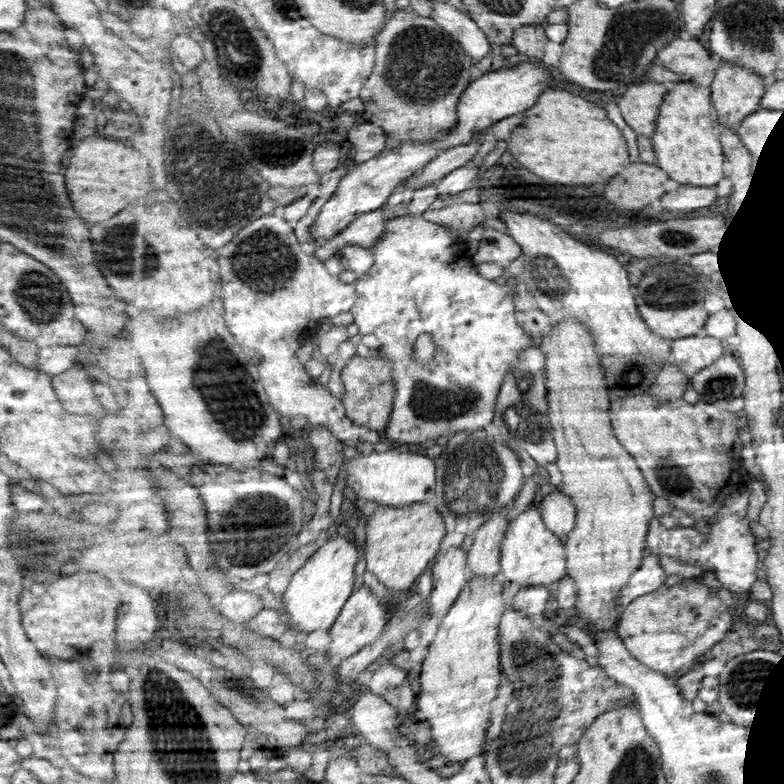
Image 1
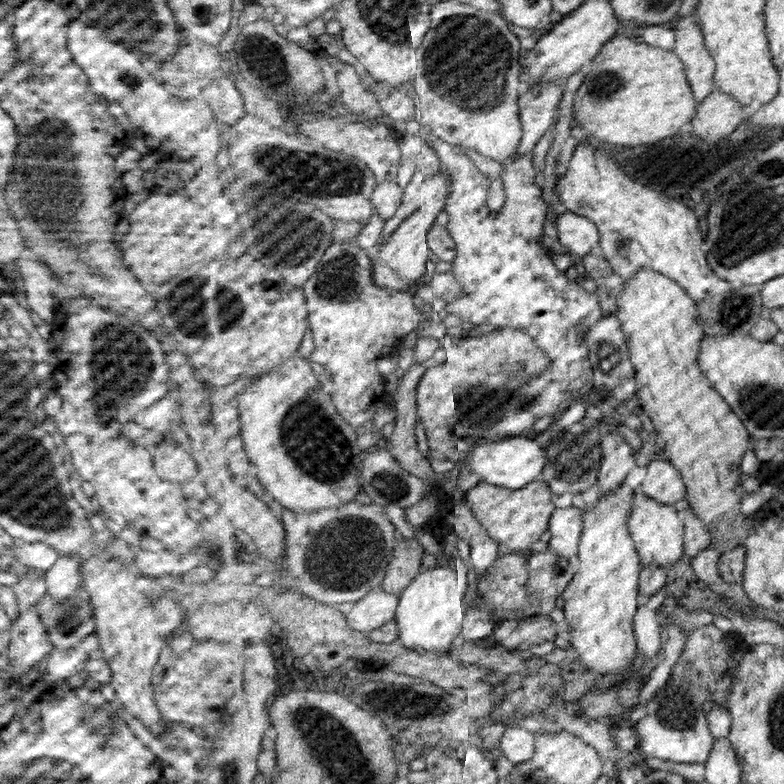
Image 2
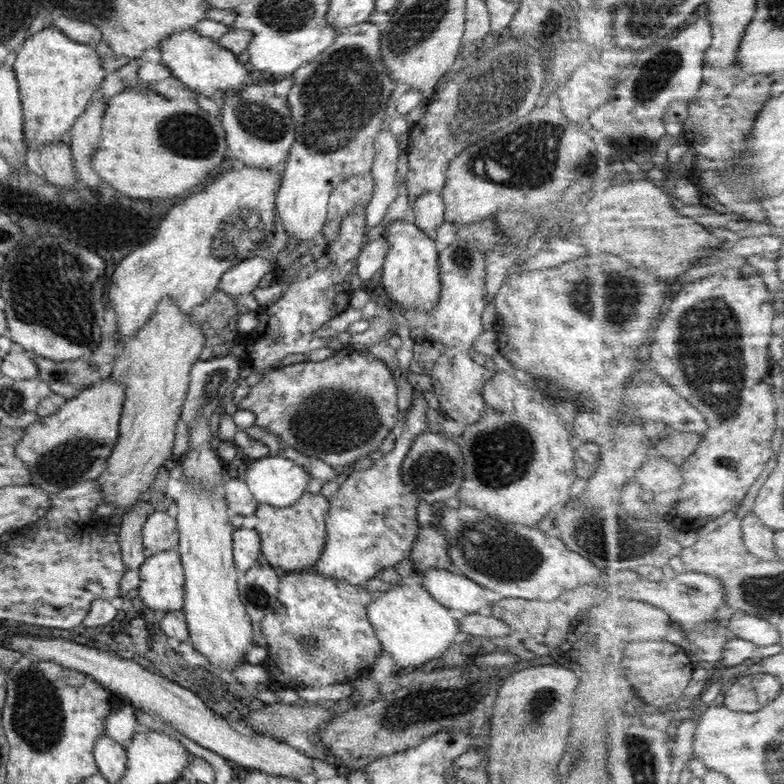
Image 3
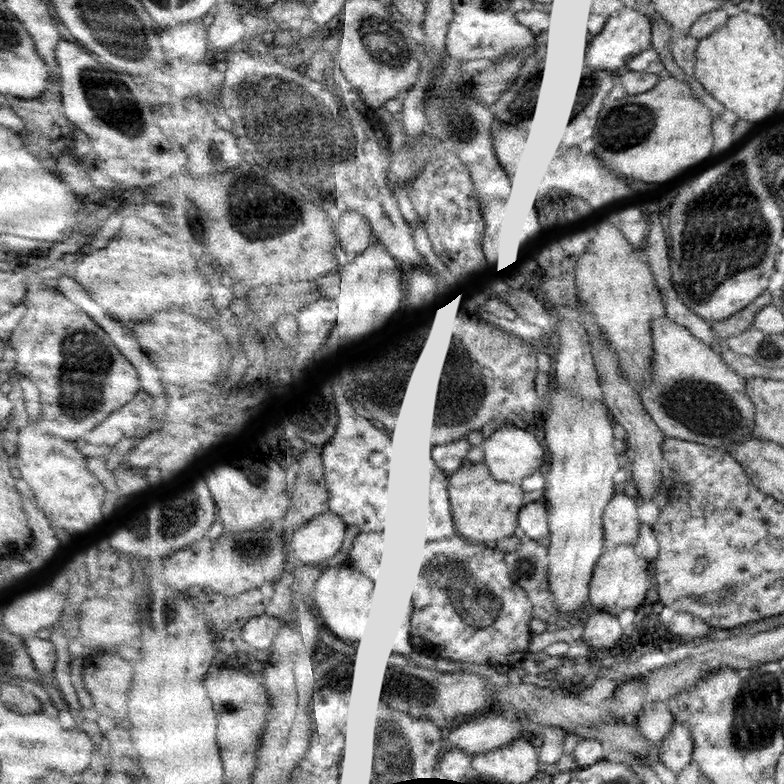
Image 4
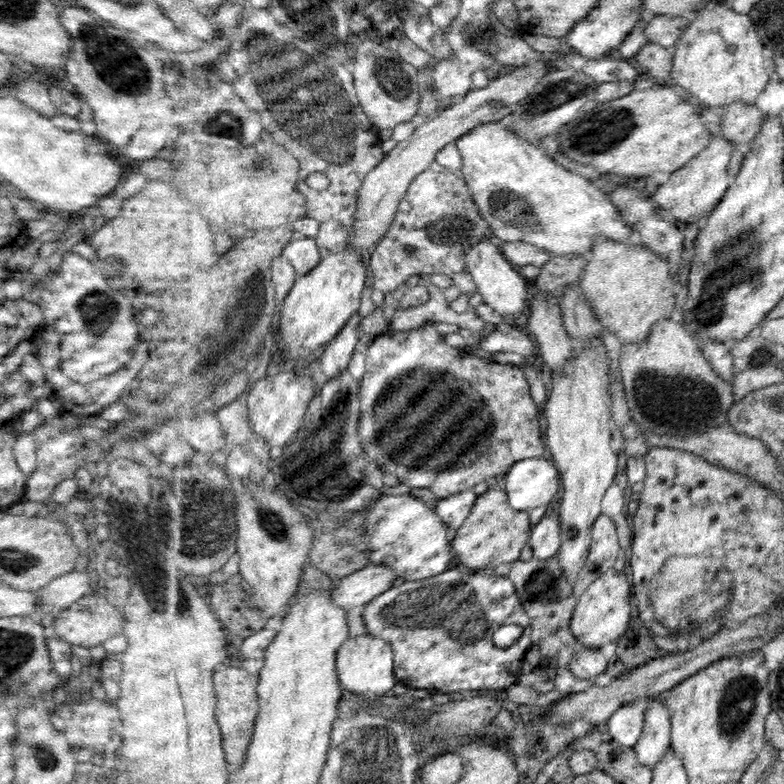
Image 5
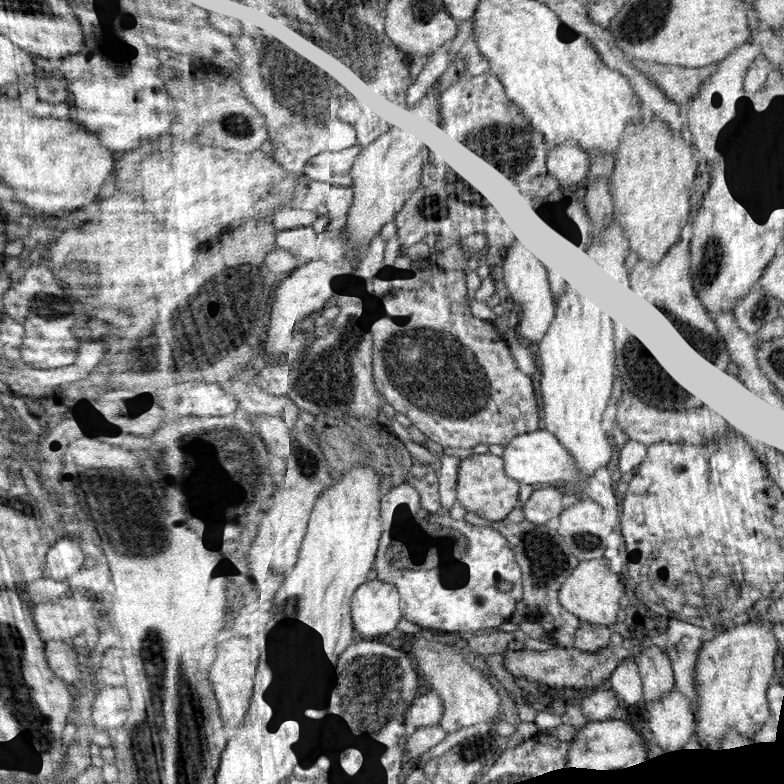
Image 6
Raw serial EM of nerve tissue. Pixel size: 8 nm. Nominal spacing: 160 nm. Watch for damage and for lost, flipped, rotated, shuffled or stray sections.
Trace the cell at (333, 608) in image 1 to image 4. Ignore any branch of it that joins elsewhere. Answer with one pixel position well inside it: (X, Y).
(347, 599)

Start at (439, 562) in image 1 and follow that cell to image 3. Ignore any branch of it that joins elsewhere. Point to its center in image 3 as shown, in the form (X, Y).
(244, 543)

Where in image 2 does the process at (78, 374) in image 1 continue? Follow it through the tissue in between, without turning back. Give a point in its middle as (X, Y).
(172, 464)

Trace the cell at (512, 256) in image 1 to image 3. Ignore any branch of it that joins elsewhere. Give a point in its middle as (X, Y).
(241, 279)

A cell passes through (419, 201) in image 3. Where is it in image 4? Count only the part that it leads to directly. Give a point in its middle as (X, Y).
(356, 233)

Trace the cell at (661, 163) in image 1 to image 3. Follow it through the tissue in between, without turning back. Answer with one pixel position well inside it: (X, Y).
(55, 78)

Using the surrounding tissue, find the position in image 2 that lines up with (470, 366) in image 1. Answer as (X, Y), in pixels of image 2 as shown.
(557, 358)

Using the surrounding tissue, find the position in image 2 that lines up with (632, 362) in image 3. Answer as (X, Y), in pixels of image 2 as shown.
(190, 368)

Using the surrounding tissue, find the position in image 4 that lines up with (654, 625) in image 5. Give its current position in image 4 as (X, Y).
(674, 614)

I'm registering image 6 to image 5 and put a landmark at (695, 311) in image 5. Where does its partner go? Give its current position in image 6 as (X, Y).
(702, 249)

